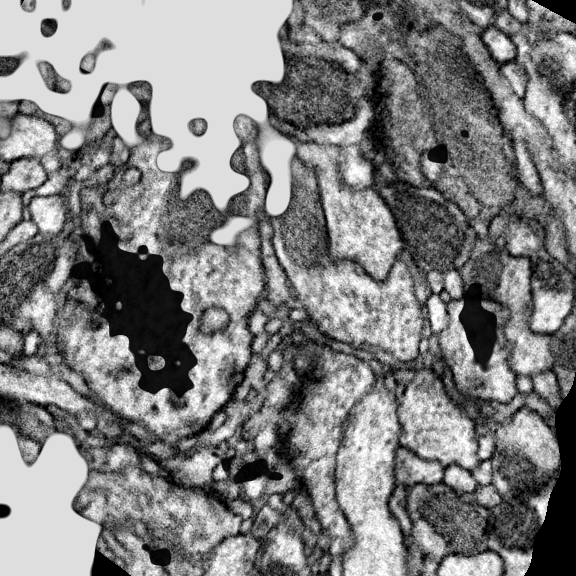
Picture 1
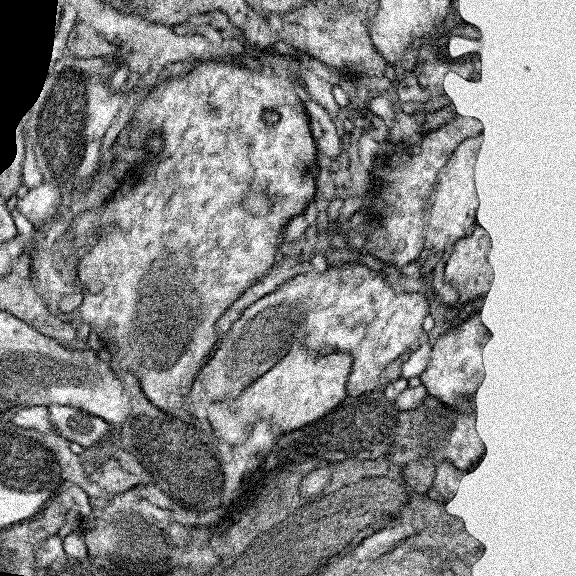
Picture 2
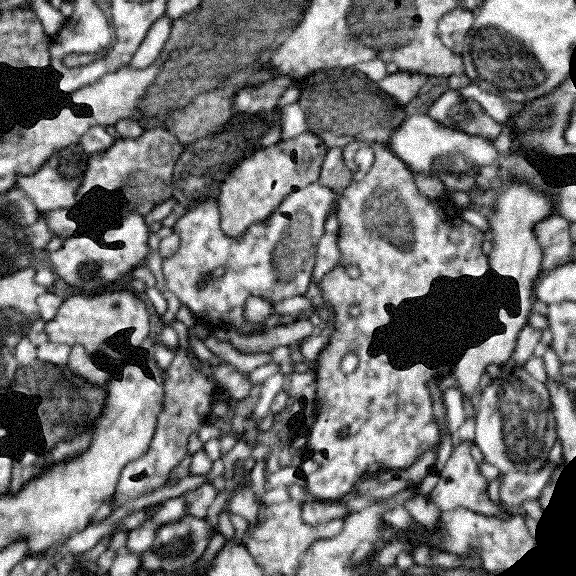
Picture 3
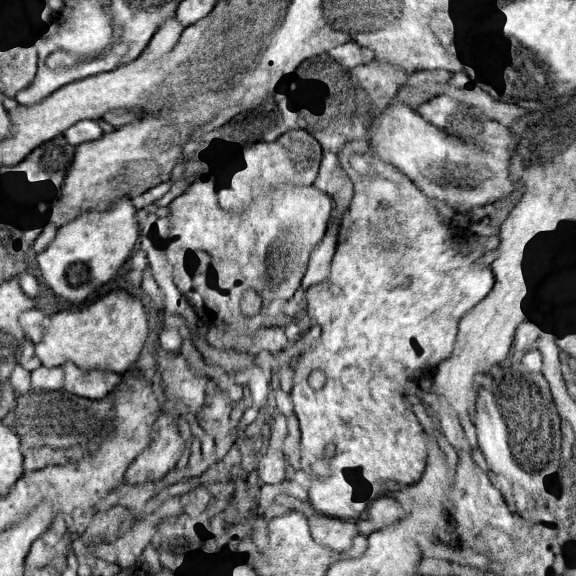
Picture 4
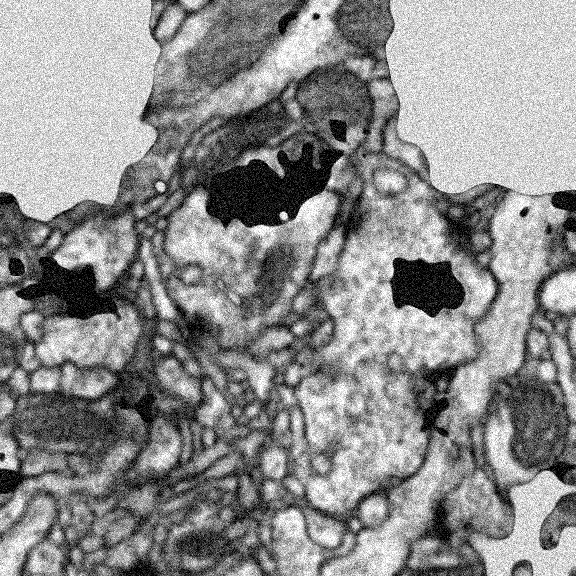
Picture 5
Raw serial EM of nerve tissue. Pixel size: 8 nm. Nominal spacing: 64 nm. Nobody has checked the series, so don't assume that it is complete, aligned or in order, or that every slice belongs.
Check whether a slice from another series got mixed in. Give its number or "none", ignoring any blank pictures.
none

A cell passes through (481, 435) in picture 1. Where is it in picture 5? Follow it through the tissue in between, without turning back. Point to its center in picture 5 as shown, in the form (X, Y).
(29, 323)

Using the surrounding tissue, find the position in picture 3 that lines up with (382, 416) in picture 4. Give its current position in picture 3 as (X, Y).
(403, 401)

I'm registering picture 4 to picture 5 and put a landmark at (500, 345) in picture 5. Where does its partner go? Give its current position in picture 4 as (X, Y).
(485, 339)

